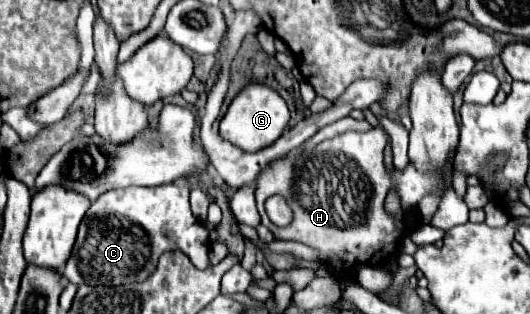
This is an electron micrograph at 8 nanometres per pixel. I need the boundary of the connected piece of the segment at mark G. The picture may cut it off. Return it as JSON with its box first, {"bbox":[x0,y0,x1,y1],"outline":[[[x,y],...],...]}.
{"bbox":[220,83,290,151],"outline":[[[248,83],[230,103],[226,115],[220,121],[220,135],[242,151],[258,151],[272,145],[284,131],[290,119],[286,101],[272,87],[264,83]]]}

